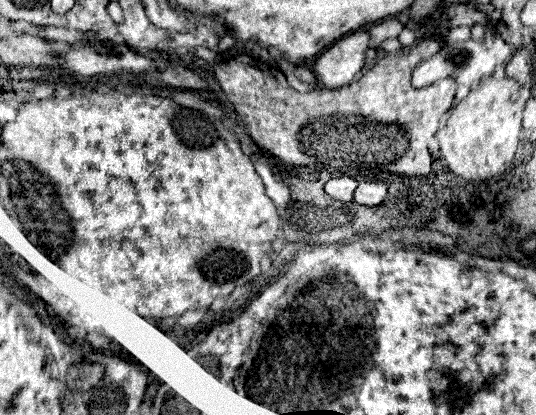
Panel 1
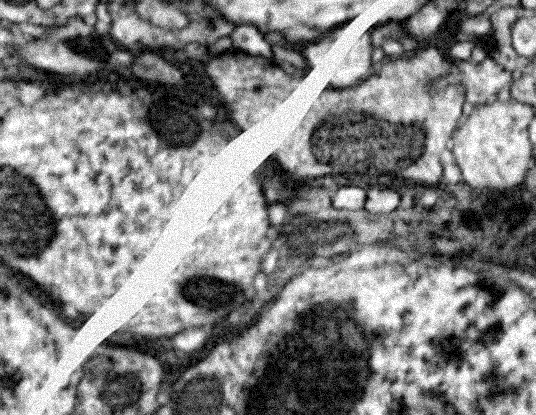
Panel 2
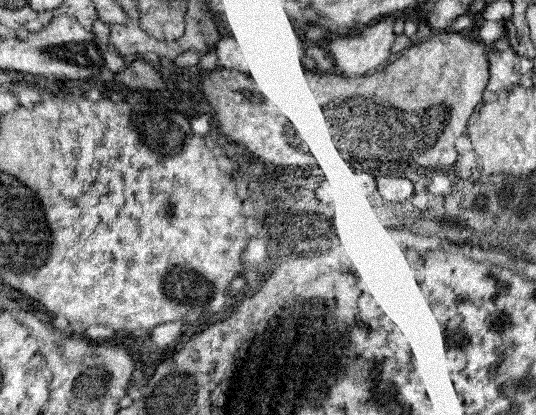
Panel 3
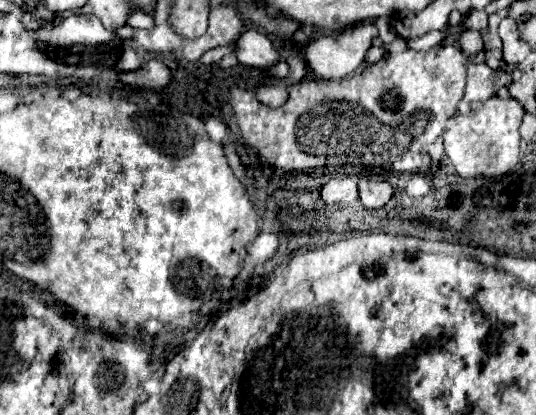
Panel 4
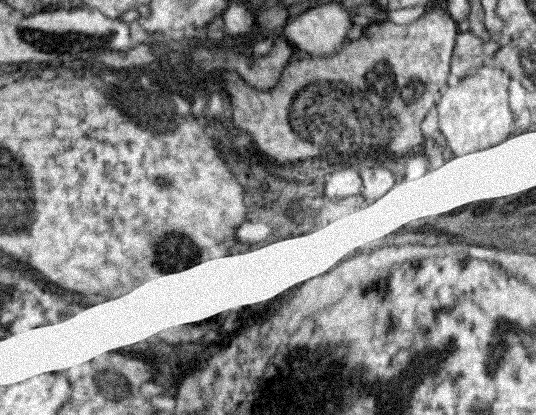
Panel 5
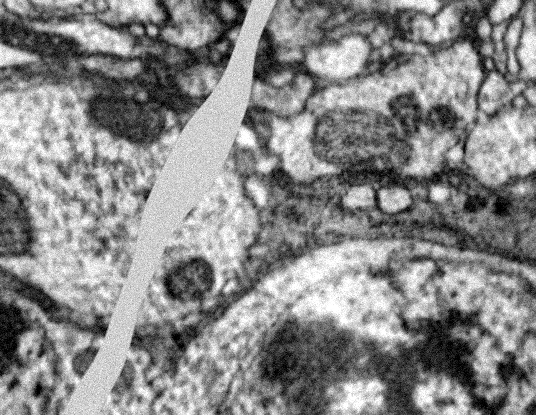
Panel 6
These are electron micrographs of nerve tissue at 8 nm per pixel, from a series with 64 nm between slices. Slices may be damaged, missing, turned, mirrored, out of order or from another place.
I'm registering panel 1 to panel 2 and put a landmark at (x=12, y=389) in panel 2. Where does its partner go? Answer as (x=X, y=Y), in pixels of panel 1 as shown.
(x=8, y=407)

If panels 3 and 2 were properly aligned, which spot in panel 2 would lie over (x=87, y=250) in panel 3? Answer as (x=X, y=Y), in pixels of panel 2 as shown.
(x=85, y=234)

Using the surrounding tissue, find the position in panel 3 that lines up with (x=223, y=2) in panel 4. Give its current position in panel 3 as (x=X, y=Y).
(x=200, y=5)

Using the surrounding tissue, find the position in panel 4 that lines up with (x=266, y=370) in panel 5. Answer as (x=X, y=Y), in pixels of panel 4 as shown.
(x=259, y=336)

